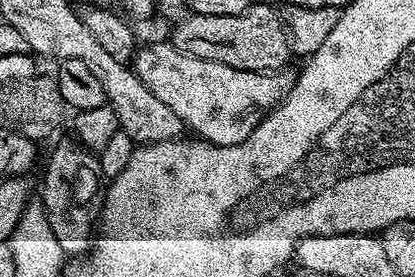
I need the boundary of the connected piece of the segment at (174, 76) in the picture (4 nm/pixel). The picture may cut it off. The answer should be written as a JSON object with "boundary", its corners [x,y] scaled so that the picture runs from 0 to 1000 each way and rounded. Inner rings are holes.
{"boundary":[[[407,152],[354,159],[347,173],[342,162],[320,206],[320,256],[427,426],[436,426],[443,455],[470,473],[463,480],[477,502],[533,527],[590,513],[711,307],[711,274],[699,256],[571,253],[533,224],[465,209],[465,195],[431,188]]]}

